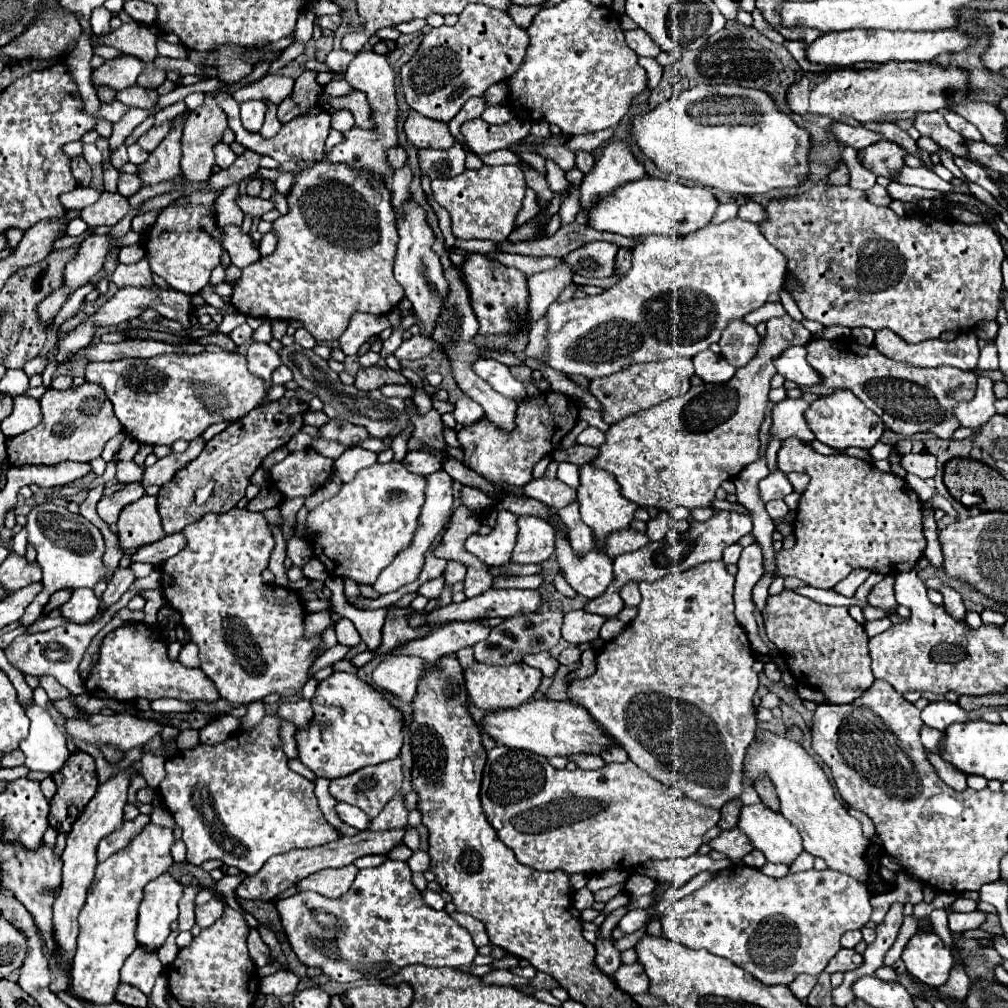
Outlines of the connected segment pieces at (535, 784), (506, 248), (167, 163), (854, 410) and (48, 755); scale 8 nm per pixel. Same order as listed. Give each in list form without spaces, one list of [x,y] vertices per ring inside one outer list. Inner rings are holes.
[[[495,746],[487,754],[481,780],[481,808],[501,842],[513,850],[515,858],[535,870],[565,870],[567,874],[601,874],[605,870],[633,872],[647,860],[685,858],[699,850],[703,834],[719,822],[719,812],[695,804],[679,788],[667,786],[637,768],[631,760],[607,764],[601,770],[557,770],[545,756]]]
[[[571,222],[563,224],[553,236],[547,238],[535,238],[535,240],[525,240],[525,242],[499,242],[497,248],[503,252],[513,252],[513,254],[527,254],[527,256],[555,256],[555,258],[565,258],[569,252],[579,248],[585,242],[593,240],[608,241],[616,244],[619,248],[633,248],[637,243],[637,238],[629,238],[619,234],[593,230],[591,226]]]
[[[180,116],[174,120],[171,132],[163,138],[159,148],[149,154],[149,160],[141,164],[141,180],[143,184],[157,184],[163,180],[179,182],[181,180],[181,137],[185,120]]]
[[[847,390],[815,400],[807,410],[807,422],[819,442],[837,450],[843,450],[849,446],[871,450],[879,442],[881,434],[885,432],[885,424],[853,392],[847,392]]]
[[[31,700],[23,710],[31,720],[29,734],[19,744],[19,748],[27,756],[25,766],[29,770],[43,770],[43,772],[55,774],[57,770],[63,768],[65,760],[71,754],[67,750],[65,734],[55,724],[49,710],[35,704],[35,700]]]

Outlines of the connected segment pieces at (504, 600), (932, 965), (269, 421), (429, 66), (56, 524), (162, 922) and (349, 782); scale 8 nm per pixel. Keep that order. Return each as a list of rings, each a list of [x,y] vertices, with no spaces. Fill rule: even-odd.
[[[491,588],[481,596],[469,598],[461,604],[449,604],[435,608],[427,614],[427,622],[451,622],[451,620],[473,620],[473,618],[511,618],[523,612],[537,612],[543,598],[537,590],[499,590]]]
[[[917,932],[905,946],[901,958],[907,972],[931,988],[943,986],[949,978],[949,970],[953,968],[951,950],[943,946],[941,938],[933,932]]]
[[[279,398],[275,402],[265,402],[255,412],[249,412],[245,420],[229,424],[221,434],[217,434],[213,440],[205,444],[205,450],[189,462],[185,468],[181,468],[173,480],[161,486],[157,504],[159,504],[159,516],[165,534],[181,532],[187,524],[199,520],[205,516],[205,512],[229,512],[243,496],[245,488],[253,476],[253,472],[261,466],[267,454],[273,450],[285,446],[301,428],[303,428],[303,412],[309,410],[309,404],[297,400],[297,398]],[[215,476],[215,490],[205,506],[197,506],[193,500],[193,494],[197,488],[207,484],[207,480]]]
[[[469,4],[459,14],[455,26],[431,30],[417,54],[401,68],[399,76],[405,100],[419,114],[449,122],[469,98],[483,96],[489,86],[513,76],[523,62],[527,44],[527,30],[519,28],[509,14],[483,4]]]
[[[37,504],[27,514],[27,532],[27,540],[35,546],[37,562],[43,568],[43,590],[33,600],[35,608],[43,608],[57,590],[93,588],[101,580],[111,580],[111,572],[103,566],[103,536],[83,516],[77,518],[67,508],[55,504]]]
[[[169,874],[151,880],[143,890],[143,900],[137,918],[137,944],[145,952],[157,952],[169,936],[171,922],[177,920],[177,902],[183,894],[183,886]]]
[[[387,760],[377,766],[359,768],[351,776],[331,780],[329,794],[345,804],[365,810],[375,818],[383,806],[399,792],[403,782],[403,760]]]

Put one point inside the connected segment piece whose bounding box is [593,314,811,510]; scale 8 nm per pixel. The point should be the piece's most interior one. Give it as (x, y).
(677, 454)

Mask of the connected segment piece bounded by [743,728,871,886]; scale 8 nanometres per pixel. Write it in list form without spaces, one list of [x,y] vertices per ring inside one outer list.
[[[757,728],[757,736],[763,738],[763,744],[749,746],[743,762],[743,770],[747,772],[747,776],[751,780],[767,776],[775,784],[781,800],[781,814],[797,826],[803,838],[805,852],[823,858],[827,862],[827,868],[849,874],[851,878],[867,886],[869,864],[865,860],[865,852],[871,842],[863,836],[861,824],[853,816],[849,816],[843,804],[833,796],[833,788],[823,768],[797,742],[785,736],[777,736],[761,728]]]

